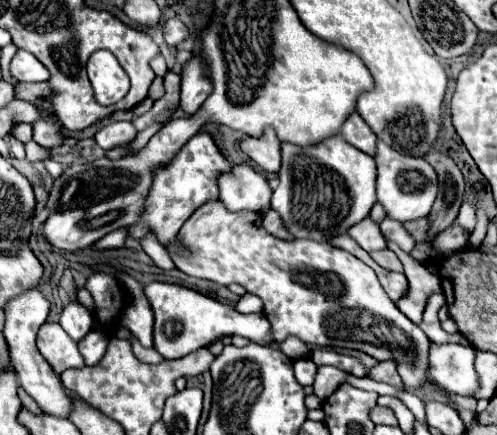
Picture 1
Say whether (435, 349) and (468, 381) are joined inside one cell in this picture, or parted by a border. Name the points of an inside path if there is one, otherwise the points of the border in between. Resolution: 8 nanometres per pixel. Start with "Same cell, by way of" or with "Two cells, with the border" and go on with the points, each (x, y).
Same cell, by way of (450, 368)

